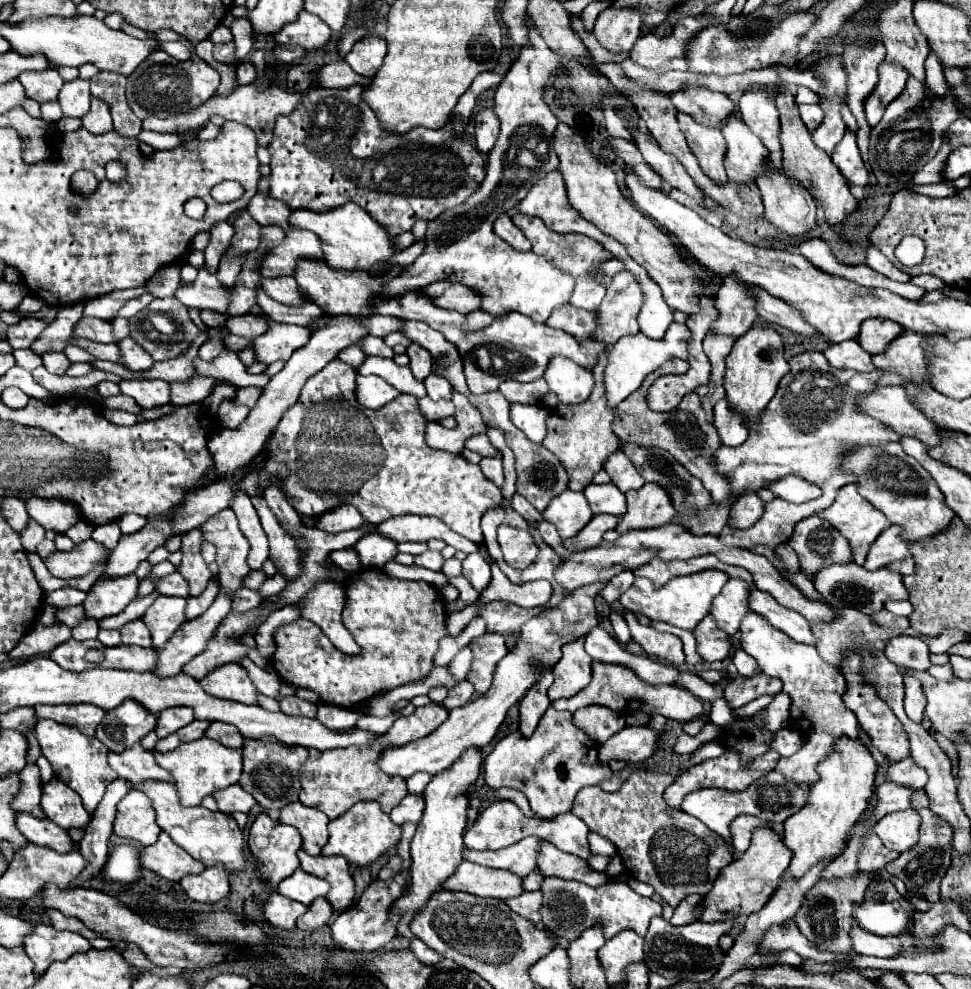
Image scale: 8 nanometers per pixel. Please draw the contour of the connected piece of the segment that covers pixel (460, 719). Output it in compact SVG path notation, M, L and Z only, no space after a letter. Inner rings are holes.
M603 583L583 585L575 589L569 597L565 597L557 607L545 609L537 617L529 619L521 628L515 649L499 661L491 689L479 699L449 711L447 721L427 737L415 739L401 747L391 745L383 749L377 759L379 769L385 771L387 775L399 775L405 779L411 777L415 771L427 771L429 775L437 775L445 771L449 765L453 765L469 747L479 747L479 749L485 747L495 737L509 707L515 705L527 693L527 689L535 683L535 679L539 679L539 669L553 667L561 659L561 647L565 643L589 633L597 625L597 613L593 601L601 587Z

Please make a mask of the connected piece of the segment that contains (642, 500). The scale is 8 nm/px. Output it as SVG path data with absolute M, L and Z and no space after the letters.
M645 483L641 489L627 491L627 513L619 519L617 533L623 535L631 529L655 529L675 519L675 509L661 485Z

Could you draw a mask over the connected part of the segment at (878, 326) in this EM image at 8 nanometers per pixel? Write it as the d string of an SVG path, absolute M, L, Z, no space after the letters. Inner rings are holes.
M867 319L861 325L859 331L859 345L863 345L863 349L867 349L867 353L875 355L881 353L899 333L901 333L901 325L887 321L887 319Z

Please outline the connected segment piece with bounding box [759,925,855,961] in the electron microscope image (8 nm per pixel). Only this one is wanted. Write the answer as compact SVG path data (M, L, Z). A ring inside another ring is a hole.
M781 925L771 927L765 933L763 941L759 943L759 951L783 951L783 949L793 949L801 957L815 959L815 961L837 961L837 959L847 959L847 957L855 955L855 953L837 955L837 953L823 953L823 951L819 951L819 949L815 949L815 945L811 945L811 941L807 941L799 933L799 929L795 925L791 925L789 929L783 929Z

